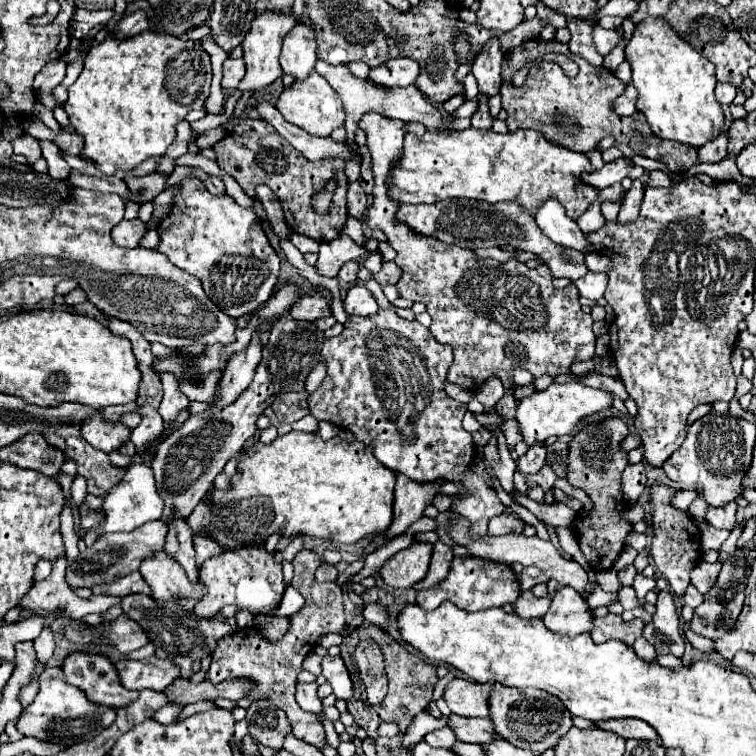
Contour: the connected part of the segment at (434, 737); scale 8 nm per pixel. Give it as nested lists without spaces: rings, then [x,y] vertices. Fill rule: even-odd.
[[[446,726],[446,728],[440,728],[440,730],[434,730],[434,732],[426,734],[424,740],[426,740],[428,744],[432,744],[432,746],[448,748],[448,746],[452,746],[452,744],[456,742],[456,734],[450,732],[450,726]]]

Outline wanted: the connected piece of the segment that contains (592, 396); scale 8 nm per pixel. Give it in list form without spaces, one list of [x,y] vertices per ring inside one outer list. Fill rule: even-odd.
[[[550,384],[544,392],[534,392],[532,396],[520,400],[516,420],[520,422],[520,430],[524,434],[524,442],[536,444],[544,442],[550,436],[566,436],[576,430],[576,426],[592,414],[604,412],[612,408],[612,392],[594,390],[584,384]]]

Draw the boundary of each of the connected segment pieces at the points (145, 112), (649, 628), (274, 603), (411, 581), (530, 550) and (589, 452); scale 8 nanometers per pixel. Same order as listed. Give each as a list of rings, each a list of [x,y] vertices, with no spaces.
[[[144,30],[142,34],[136,34],[136,36],[130,36],[130,38],[124,38],[124,40],[118,40],[112,32],[106,34],[104,42],[96,44],[96,46],[90,46],[88,54],[86,54],[86,60],[84,60],[84,68],[82,68],[82,74],[76,78],[76,82],[68,88],[68,100],[64,104],[64,110],[68,112],[68,118],[70,118],[70,124],[84,136],[84,150],[82,150],[82,156],[84,158],[92,158],[96,160],[96,166],[104,172],[104,174],[114,174],[118,170],[126,172],[126,170],[132,170],[136,168],[140,162],[144,162],[146,158],[150,156],[162,156],[166,152],[166,148],[172,144],[172,140],[176,138],[176,124],[180,120],[186,118],[186,114],[190,110],[202,110],[204,108],[204,100],[208,98],[210,94],[210,82],[212,82],[212,66],[210,66],[210,56],[208,52],[194,40],[182,40],[182,38],[176,38],[176,36],[170,36],[170,34],[164,34],[164,32],[152,32],[152,30]]]
[[[670,590],[658,592],[654,620],[646,624],[644,638],[656,648],[658,654],[684,656],[684,634],[680,630],[680,618]]]
[[[240,548],[226,550],[224,554],[210,558],[200,568],[200,580],[208,586],[208,594],[194,606],[194,614],[200,618],[212,618],[224,606],[234,604],[236,608],[256,614],[272,614],[282,600],[286,582],[282,578],[282,564],[274,560],[264,548]]]
[[[414,542],[406,550],[396,552],[380,568],[380,576],[392,588],[412,588],[426,576],[430,558],[432,558],[432,544],[430,542]]]
[[[454,518],[452,520],[452,526],[450,526],[450,536],[456,544],[460,546],[466,546],[472,556],[478,556],[478,558],[484,558],[484,560],[492,560],[492,562],[502,562],[502,564],[514,564],[514,562],[520,562],[524,566],[524,572],[520,576],[520,586],[522,590],[530,590],[536,582],[548,582],[550,578],[558,580],[560,584],[564,586],[572,586],[578,594],[584,594],[584,590],[590,586],[590,594],[586,596],[586,604],[590,608],[598,608],[598,606],[608,606],[612,602],[618,602],[618,594],[616,592],[604,592],[600,588],[598,582],[590,582],[588,574],[584,572],[584,568],[572,560],[572,558],[564,558],[550,542],[544,542],[540,540],[538,536],[532,536],[532,538],[526,538],[526,536],[514,536],[514,534],[508,534],[508,536],[484,536],[484,538],[470,538],[468,536],[468,528],[470,528],[470,522],[466,518]]]
[[[606,418],[600,422],[584,422],[584,424],[588,426],[582,426],[582,430],[578,430],[574,440],[570,442],[568,482],[576,488],[582,488],[594,502],[594,512],[578,514],[576,520],[576,532],[580,540],[578,544],[594,570],[606,570],[612,568],[614,560],[624,548],[626,534],[632,530],[632,526],[624,522],[618,514],[626,506],[620,494],[620,476],[628,466],[628,462],[626,462],[626,452],[620,452],[620,442],[628,436],[628,426],[620,418]]]

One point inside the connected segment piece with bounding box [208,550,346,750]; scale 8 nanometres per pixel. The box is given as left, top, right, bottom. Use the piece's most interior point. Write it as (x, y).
(274, 666)

